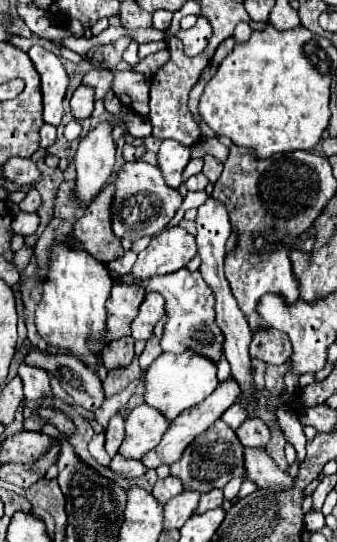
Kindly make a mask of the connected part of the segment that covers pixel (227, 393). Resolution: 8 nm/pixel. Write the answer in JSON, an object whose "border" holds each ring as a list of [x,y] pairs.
{"border":[[[228,379],[228,381],[220,383],[220,385],[214,389],[214,393],[212,393],[210,397],[206,397],[206,401],[194,405],[192,409],[186,409],[186,413],[178,415],[178,417],[170,423],[170,427],[168,427],[168,431],[164,433],[162,441],[158,443],[158,447],[152,449],[150,453],[146,453],[146,455],[140,459],[142,465],[144,465],[146,469],[156,469],[156,467],[160,467],[160,465],[172,465],[174,461],[178,461],[178,457],[182,457],[182,451],[186,449],[186,445],[190,445],[190,441],[192,441],[198,433],[204,433],[216,419],[220,419],[220,415],[222,415],[230,405],[234,405],[238,393],[240,393],[240,387],[238,387],[238,383],[236,383],[234,379]]]}

